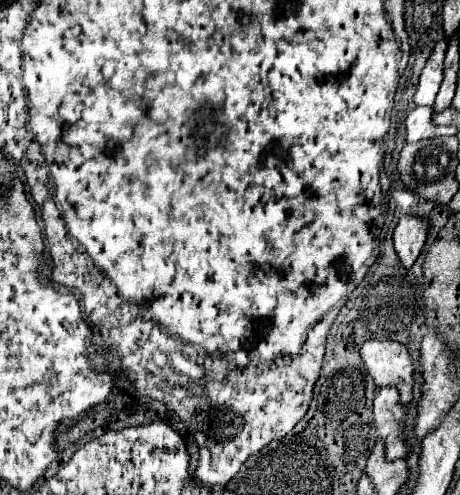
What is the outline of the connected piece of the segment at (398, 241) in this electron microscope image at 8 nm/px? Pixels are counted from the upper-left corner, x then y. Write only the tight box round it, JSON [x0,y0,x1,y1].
[393,215,429,269]

